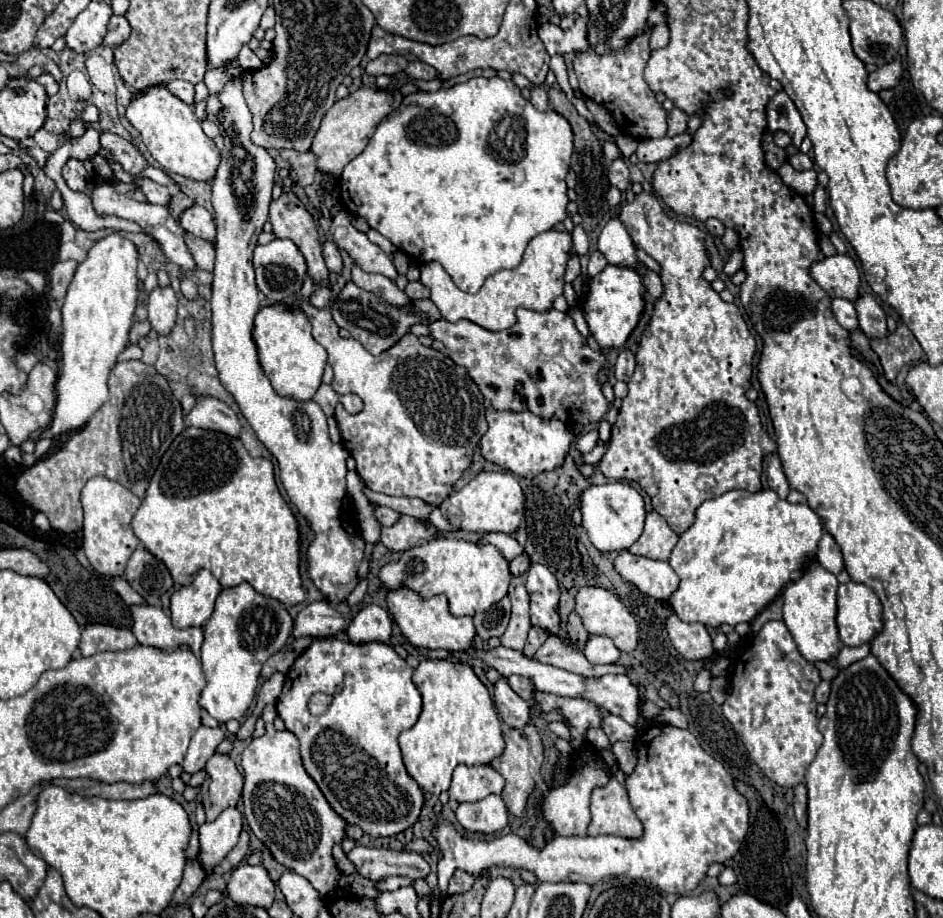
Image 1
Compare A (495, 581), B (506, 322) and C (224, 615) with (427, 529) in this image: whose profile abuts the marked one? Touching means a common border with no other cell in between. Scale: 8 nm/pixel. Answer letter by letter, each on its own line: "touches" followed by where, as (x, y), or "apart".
A: touches (419, 545)
B: apart
C: apart

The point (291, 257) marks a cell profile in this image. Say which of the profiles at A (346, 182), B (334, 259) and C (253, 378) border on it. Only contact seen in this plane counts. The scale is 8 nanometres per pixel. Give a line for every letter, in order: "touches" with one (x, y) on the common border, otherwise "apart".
A: apart
B: apart
C: touches (254, 273)

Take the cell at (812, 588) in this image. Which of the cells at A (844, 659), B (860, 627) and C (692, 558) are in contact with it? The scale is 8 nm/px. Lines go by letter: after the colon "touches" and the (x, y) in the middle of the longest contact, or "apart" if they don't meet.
A: touches (836, 654)
B: touches (835, 616)
C: touches (795, 579)

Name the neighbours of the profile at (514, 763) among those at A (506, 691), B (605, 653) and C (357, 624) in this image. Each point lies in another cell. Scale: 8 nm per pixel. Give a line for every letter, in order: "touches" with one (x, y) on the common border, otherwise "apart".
A: touches (517, 728)
B: apart
C: apart

